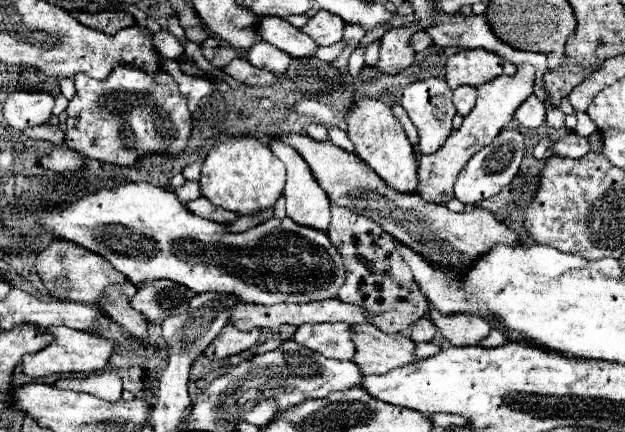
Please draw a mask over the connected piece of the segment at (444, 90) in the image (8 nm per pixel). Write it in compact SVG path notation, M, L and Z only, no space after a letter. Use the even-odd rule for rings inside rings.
M428 78L428 80L418 80L418 82L408 84L404 88L402 106L418 130L418 136L420 136L418 150L422 154L432 154L440 149L453 130L452 120L454 112L456 112L452 101L452 90L446 86L446 82L440 78ZM416 112L418 112L418 116L416 116ZM422 112L428 112L426 120L422 118Z

